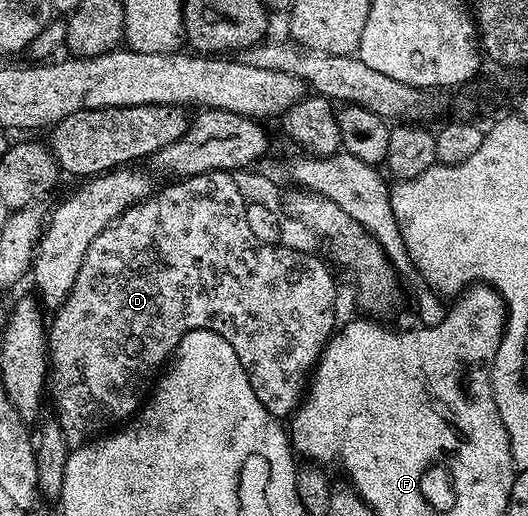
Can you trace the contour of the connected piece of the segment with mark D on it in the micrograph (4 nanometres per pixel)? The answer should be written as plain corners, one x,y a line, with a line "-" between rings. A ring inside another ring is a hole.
204,172
198,176
187,176
174,179
169,183
171,185
163,189
162,192
160,189
156,194
147,197
145,200
141,200
135,206
131,206
123,215
121,215
121,217
114,220
113,223
108,224
103,232
99,234
99,238
95,238
95,242
91,242
91,246
87,250
87,258
83,258
83,266
79,266
79,274
75,278
75,286
71,286
67,298
61,303
60,308
52,313
51,323
47,328
47,364
51,369
51,394
53,390
53,400
57,403
55,419
57,425
61,427
61,433
65,435
66,444
70,446
80,446
86,443
90,438
96,437
98,434
104,433
106,430
120,425
122,422
128,421
130,417
142,407
143,401
146,399
147,386
145,390
145,382
151,379
153,374
155,376
162,365
170,359
170,356
174,349
177,348
177,343
180,339
188,337
190,334
197,334
200,332
205,334
223,334
223,338
227,338
227,342
231,342
231,346
235,346
235,354
239,358
239,362
243,362
243,370
247,370
247,378
255,390
255,398
259,398
259,402
263,402
263,406
270,414
278,418
289,418
297,411
297,406
301,403
303,393
307,388
307,377
312,373
318,358
321,357
321,351
325,349
325,345
329,342
329,337
333,335
339,324
339,319
337,320
337,284
333,281
334,269
330,267
324,259
321,261
319,257
312,256
309,252
300,252
297,248
283,248
284,246
278,246
276,244
264,245
263,242
259,242
259,239
251,234
250,227
247,226
247,218
245,217
245,207
247,203
244,196
239,194
239,188
235,184
233,175
233,172

